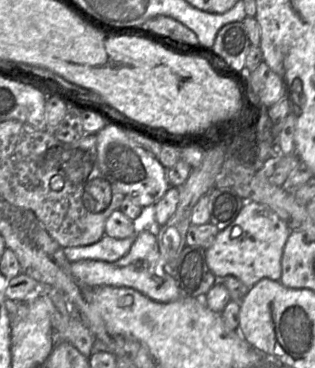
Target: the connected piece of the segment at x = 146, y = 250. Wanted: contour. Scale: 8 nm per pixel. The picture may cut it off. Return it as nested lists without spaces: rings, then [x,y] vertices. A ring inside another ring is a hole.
[[[150,231],[140,232],[130,251],[117,261],[79,260],[71,262],[70,269],[73,277],[83,286],[129,287],[159,303],[173,302],[182,296],[176,280],[165,272],[157,238]]]

